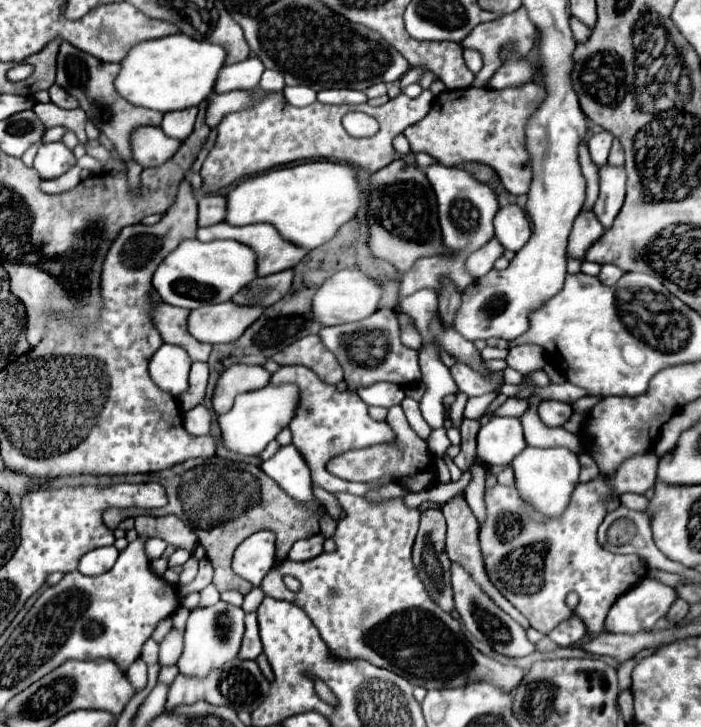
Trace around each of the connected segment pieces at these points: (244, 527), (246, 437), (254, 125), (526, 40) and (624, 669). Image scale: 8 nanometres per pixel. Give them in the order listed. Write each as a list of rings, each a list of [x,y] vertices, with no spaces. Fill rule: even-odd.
[[[211,456],[211,458],[195,458],[195,460],[185,460],[173,468],[167,468],[163,472],[151,474],[149,480],[155,482],[167,482],[167,492],[169,492],[169,504],[163,506],[161,510],[144,510],[139,508],[107,508],[103,512],[103,520],[107,526],[117,528],[117,524],[129,516],[139,516],[139,514],[149,514],[149,516],[165,516],[165,514],[175,514],[183,522],[191,526],[191,520],[203,520],[203,518],[223,518],[223,510],[235,510],[229,508],[229,504],[251,504],[245,514],[241,514],[235,520],[221,522],[211,528],[195,528],[199,542],[205,546],[207,556],[213,562],[215,568],[215,578],[213,584],[223,592],[223,590],[239,590],[241,594],[247,594],[251,590],[251,584],[237,576],[231,568],[231,558],[235,548],[251,534],[259,530],[271,530],[276,534],[276,560],[275,566],[279,566],[281,560],[287,558],[289,548],[293,546],[295,540],[309,538],[313,534],[319,534],[319,518],[325,514],[325,508],[319,508],[317,512],[307,510],[301,502],[293,500],[275,484],[267,474],[261,472],[259,466],[255,464],[245,464],[245,462],[233,462],[227,458]]]
[[[267,384],[261,390],[239,394],[235,400],[235,406],[219,416],[219,426],[223,432],[223,442],[229,450],[239,452],[243,456],[259,456],[259,452],[275,440],[275,436],[289,426],[293,420],[297,406],[299,406],[299,388],[295,384],[281,384],[273,386]]]
[[[423,90],[419,98],[409,98],[407,94],[399,94],[391,98],[387,104],[373,108],[369,104],[361,106],[327,106],[313,102],[311,106],[297,108],[291,106],[285,96],[263,96],[255,106],[241,110],[241,112],[231,112],[223,116],[223,120],[217,126],[217,140],[211,152],[207,154],[203,168],[201,168],[201,178],[203,178],[203,192],[219,192],[213,188],[227,188],[245,176],[261,174],[265,170],[285,166],[295,160],[307,160],[307,158],[325,158],[331,162],[347,162],[353,164],[361,170],[377,172],[385,168],[389,162],[397,158],[397,152],[393,150],[393,138],[401,134],[407,126],[419,122],[423,116],[427,116],[431,108],[431,100],[435,96],[431,90]],[[349,110],[359,110],[365,112],[379,122],[379,132],[371,138],[353,138],[345,132],[341,126],[341,118]]]
[[[521,6],[519,10],[511,12],[511,14],[505,14],[501,16],[499,20],[495,22],[485,22],[485,24],[479,24],[471,30],[469,36],[465,36],[461,40],[461,46],[463,48],[471,48],[471,50],[477,50],[483,58],[483,76],[477,76],[475,78],[475,86],[485,86],[485,82],[495,74],[495,68],[499,68],[499,62],[501,62],[501,48],[509,42],[515,42],[515,50],[519,54],[529,54],[529,50],[535,46],[535,40],[537,40],[537,28],[530,21],[527,11],[524,6]]]
[[[655,646],[650,649],[645,649],[638,653],[633,658],[627,660],[624,662],[617,671],[617,677],[618,677],[618,694],[620,694],[623,690],[628,689],[631,686],[631,674],[635,667],[635,665],[644,657],[649,656],[653,654],[657,649],[660,648],[660,646]]]

